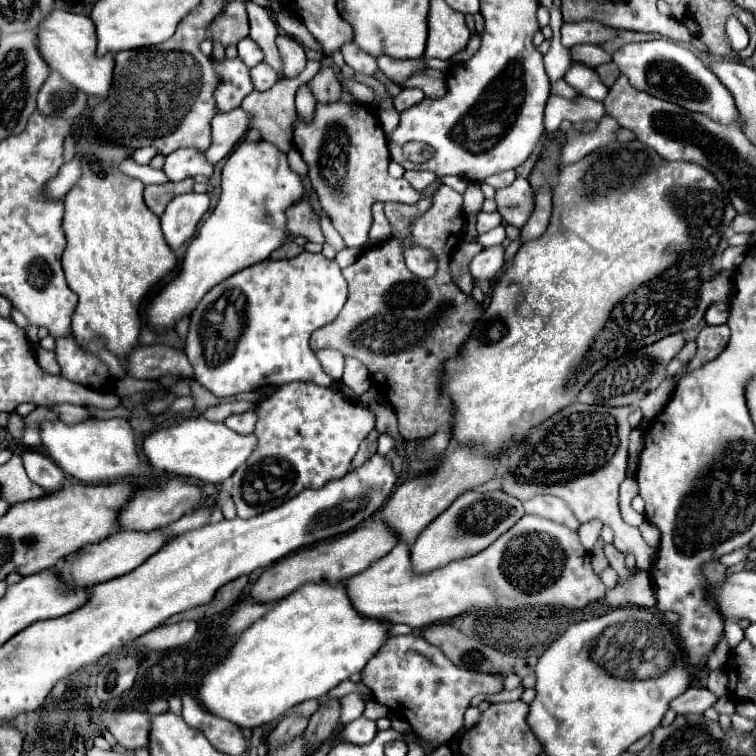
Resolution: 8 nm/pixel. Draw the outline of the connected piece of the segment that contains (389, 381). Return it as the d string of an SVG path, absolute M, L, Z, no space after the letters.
M440 186L434 194L434 204L424 214L414 218L410 224L412 244L426 246L430 252L434 252L434 258L438 260L436 276L418 278L406 268L404 242L400 238L390 238L384 244L372 246L354 264L342 270L342 276L348 282L348 300L340 310L338 318L326 328L316 330L310 338L310 348L314 352L332 348L338 350L342 356L360 360L368 368L368 372L376 382L376 388L382 390L386 402L390 402L392 408L396 410L398 430L406 440L428 438L436 434L438 428L446 428L450 424L454 408L450 396L442 390L444 364L462 350L462 344L466 344L468 336L472 334L472 328L482 316L482 308L474 302L472 296L466 296L458 290L448 270L448 258L454 246L458 246L460 242L462 228L464 228L462 194L454 192L448 186Z

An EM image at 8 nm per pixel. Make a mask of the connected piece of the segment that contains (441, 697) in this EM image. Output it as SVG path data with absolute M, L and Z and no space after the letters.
M390 636L384 648L362 670L366 684L376 702L388 706L404 718L416 736L434 748L452 740L464 726L464 712L476 694L496 694L502 690L502 676L470 672L454 666L440 648L428 644L422 636Z

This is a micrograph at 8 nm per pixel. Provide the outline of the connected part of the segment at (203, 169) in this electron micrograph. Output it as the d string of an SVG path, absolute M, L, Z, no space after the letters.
M180 148L166 156L164 174L168 176L168 180L180 182L184 178L194 178L198 174L212 176L212 166L196 148Z

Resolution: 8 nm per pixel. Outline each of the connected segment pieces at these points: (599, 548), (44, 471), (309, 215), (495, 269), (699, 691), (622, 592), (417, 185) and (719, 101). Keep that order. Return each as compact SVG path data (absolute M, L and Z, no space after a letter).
M598 540L590 554L592 554L592 568L594 568L594 572L596 572L596 574L602 574L602 570L608 566L608 560L606 560L606 556L604 556L604 542Z
M28 450L22 454L22 460L24 460L26 474L34 484L46 488L48 492L56 492L64 484L66 480L64 472L54 462L50 462L48 456Z
M308 198L291 206L286 211L287 228L292 236L304 236L310 242L324 244L324 234L318 224L318 214L315 213Z
M492 246L482 250L480 254L474 256L474 260L470 262L470 274L474 278L474 282L482 282L482 280L494 280L504 268L504 248L502 246Z
M690 686L684 694L674 698L670 702L670 710L676 714L702 714L706 708L710 708L718 698L708 688L694 688Z
M644 570L634 572L630 582L620 584L612 590L606 590L602 604L606 608L620 608L626 604L634 604L634 606L642 606L642 608L654 608L656 606L656 594L654 594L650 574Z
M412 170L404 172L404 178L410 182L410 186L414 190L424 190L436 180L436 176L432 172L412 172Z
M658 38L648 42L630 42L620 50L616 50L612 60L620 66L620 72L628 76L630 84L638 90L644 90L656 98L678 104L686 110L702 112L722 124L738 122L738 110L726 86L722 86L716 74L708 66L704 66L704 62L692 50L672 40Z

